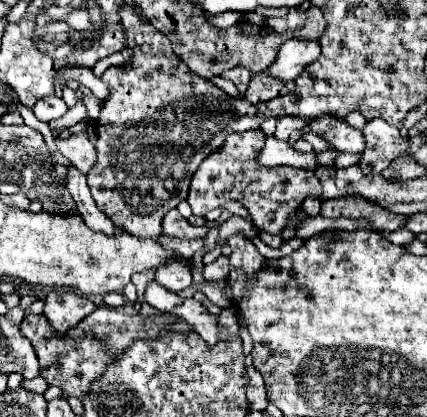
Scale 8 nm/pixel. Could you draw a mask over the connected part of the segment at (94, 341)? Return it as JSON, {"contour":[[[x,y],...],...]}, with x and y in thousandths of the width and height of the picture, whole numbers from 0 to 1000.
{"contour":[[[234,734],[211,758],[201,758],[178,787],[169,787],[169,796],[155,796],[150,806],[122,796],[112,763],[103,763],[98,753],[61,753],[52,796],[66,806],[66,815],[84,839],[84,854],[94,863],[94,902],[112,916],[112,926],[136,926],[145,935],[150,959],[169,950],[192,959],[206,945],[215,911],[225,911],[225,902],[244,902],[244,882],[253,882],[253,873],[267,873],[281,859],[281,849],[300,839],[300,825],[314,825],[333,806],[365,811],[379,796],[440,801],[459,791],[426,758],[398,748],[370,748],[365,758],[337,767],[328,753],[300,758],[281,753],[272,739]]]}

